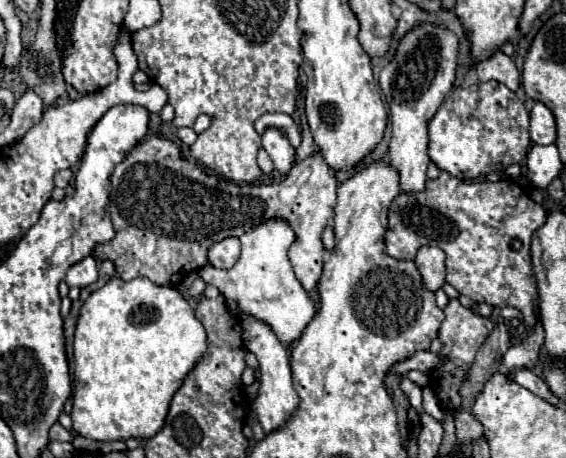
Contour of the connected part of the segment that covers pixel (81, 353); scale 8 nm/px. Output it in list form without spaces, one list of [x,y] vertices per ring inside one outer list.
[[[110,278],[100,290],[92,292],[90,298],[84,302],[82,310],[80,310],[80,320],[74,332],[74,360],[76,360],[76,368],[74,368],[74,408],[72,408],[72,422],[74,422],[74,432],[90,438],[90,440],[102,440],[102,442],[110,442],[110,440],[128,440],[128,438],[144,438],[148,440],[150,436],[154,436],[166,420],[170,402],[174,392],[182,386],[184,378],[194,370],[194,366],[200,362],[202,354],[206,352],[206,330],[202,326],[202,322],[194,316],[192,306],[188,304],[188,300],[178,292],[178,288],[174,286],[158,286],[154,282],[150,282],[148,278],[136,278],[136,280],[122,280],[122,278]]]

